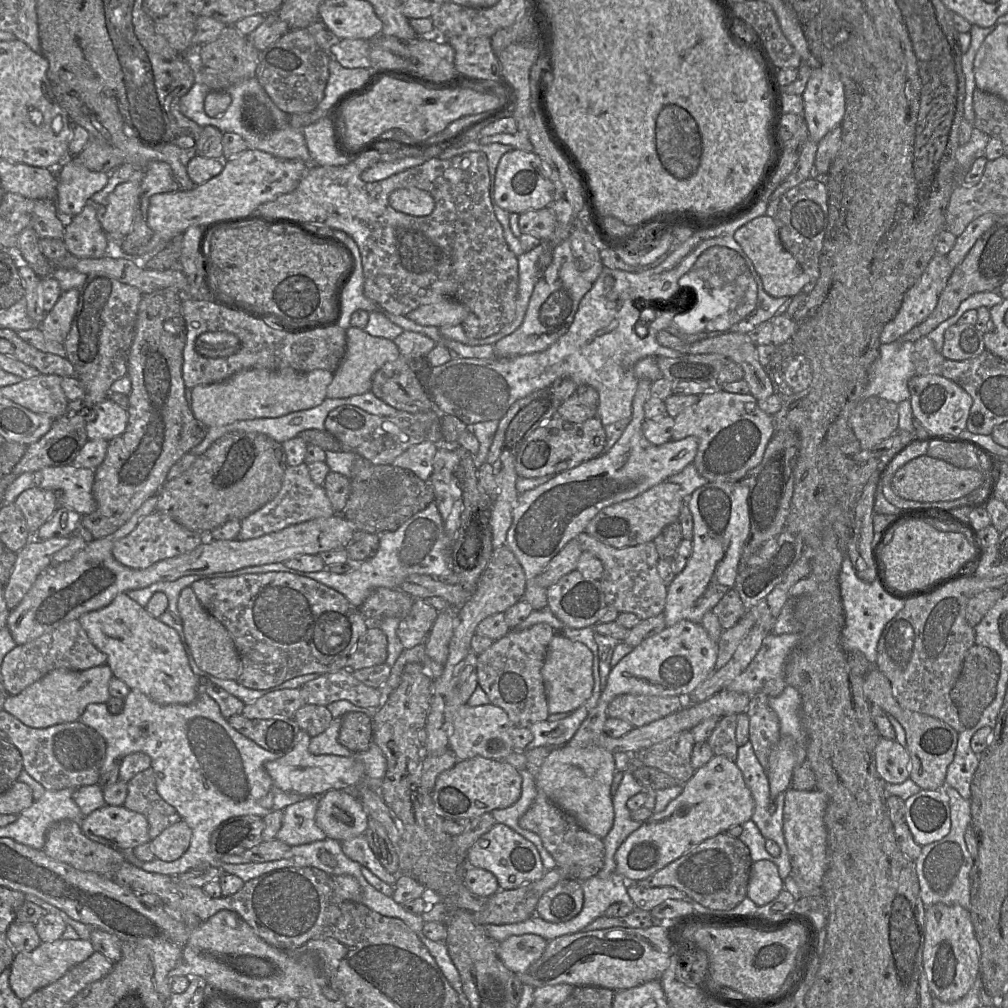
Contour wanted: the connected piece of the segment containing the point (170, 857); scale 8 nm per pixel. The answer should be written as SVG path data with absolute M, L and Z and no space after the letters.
M184 820L164 829L150 841L155 858L171 862L180 858L189 848L192 830Z

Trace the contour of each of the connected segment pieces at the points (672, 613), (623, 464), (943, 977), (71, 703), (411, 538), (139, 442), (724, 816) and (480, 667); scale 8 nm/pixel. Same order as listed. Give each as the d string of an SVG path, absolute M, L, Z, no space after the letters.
M708 482L696 489L686 500L693 517L693 549L685 568L668 585L664 616L666 627L680 620L701 623L704 614L713 610L723 596L734 588L739 573L743 544L750 531L748 511L749 489L733 482Z
M638 379L630 422L610 450L575 468L557 473L546 483L518 496L506 546L524 570L526 588L523 600L534 610L548 606L546 589L536 583L536 577L570 540L585 532L589 521L600 510L635 498L693 463L698 450L696 437L670 440L661 445L654 445L645 438L642 431L644 404L650 398L652 383L648 379Z
M943 903L926 907L922 963L932 997L954 1002L967 994L980 975L980 946L968 909Z
M107 664L86 670L54 669L17 695L8 695L3 710L32 728L47 728L80 719L87 705L106 703L111 697L109 682L113 672Z
M433 501L423 511L420 511L407 520L396 531L380 534L379 548L376 554L364 562L358 563L356 566L354 565L351 572L347 574L334 574L329 572L328 569L324 569L319 572L296 571L293 572L293 575L310 578L332 588L344 595L356 608L359 608L373 590L381 587L400 590L400 586L404 580L412 574L429 575L436 579L439 576L446 576L451 573L453 572L451 571L450 541L445 534L442 517Z
M163 288L155 290L151 293L142 295L138 306L137 322L135 335L129 349L127 358L127 376L131 380L131 391L128 394L128 423L125 431L111 439L108 442L107 452L103 462L95 469L94 483L92 486L92 494L97 503L94 512L81 516L81 524L90 531L94 539L100 539L114 533L122 525L124 525L136 510L152 495L158 494L162 486L167 481L167 474L170 468L193 447L198 445L206 436L208 427L199 421L192 413L185 398L185 384L182 376L183 349L186 342L186 324L182 313L182 300L184 295L174 288Z
M714 755L707 764L695 770L692 777L683 785L682 792L670 801L663 811L653 813L623 841L615 854L616 872L626 881L643 880L680 858L702 841L726 832L735 825L743 825L752 818L754 809L755 802L751 791L736 762L723 755Z
M537 623L523 630L511 629L477 656L478 686L486 693L491 704L507 713L514 727L530 728L534 723L548 719L548 704L541 670L549 643L555 633L554 628L547 623Z

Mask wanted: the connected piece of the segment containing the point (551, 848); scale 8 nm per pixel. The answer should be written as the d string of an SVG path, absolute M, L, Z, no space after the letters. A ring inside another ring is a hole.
M537 790L533 803L520 817L519 825L541 838L543 846L554 858L557 867L569 873L571 879L583 882L597 875L603 867L603 840L583 829L571 815L555 805L543 792Z

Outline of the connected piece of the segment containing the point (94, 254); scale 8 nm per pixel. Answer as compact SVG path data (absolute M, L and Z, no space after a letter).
M91 202L72 218L65 218L64 243L77 258L102 258L112 249L112 240L97 219L97 206Z

